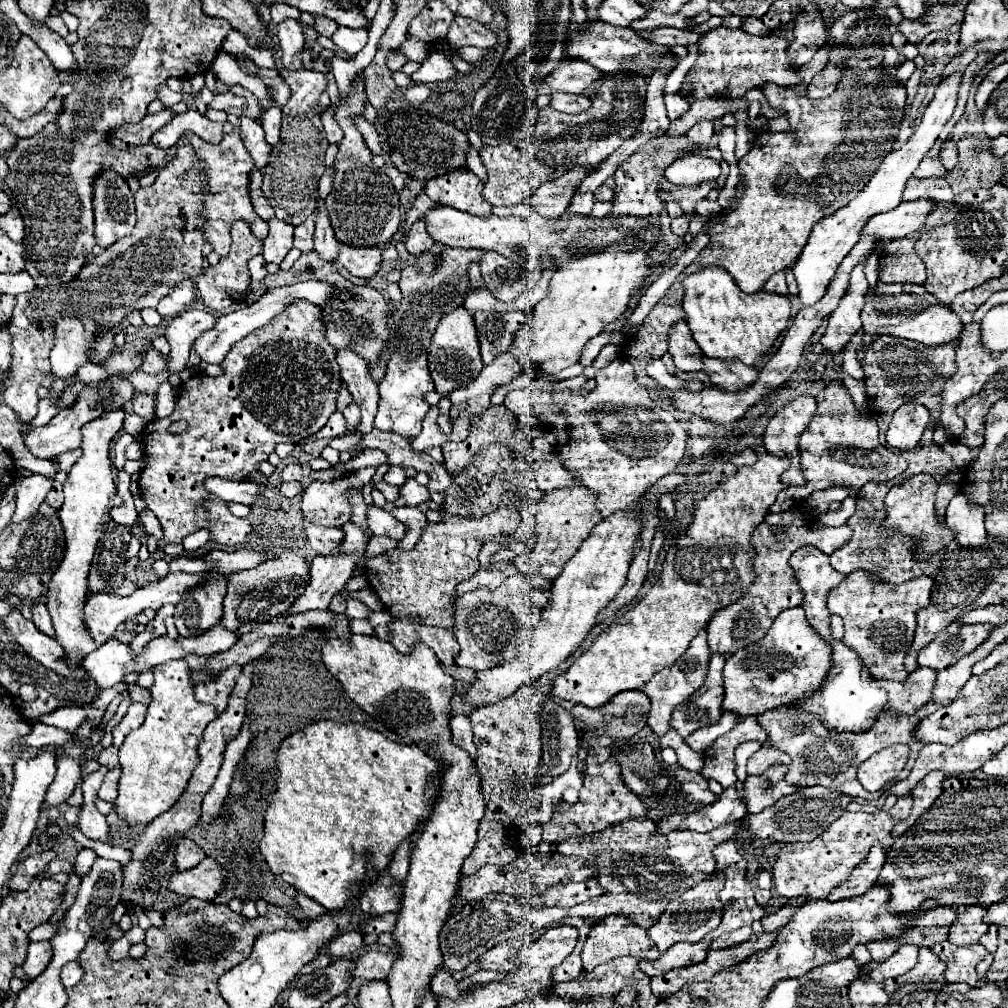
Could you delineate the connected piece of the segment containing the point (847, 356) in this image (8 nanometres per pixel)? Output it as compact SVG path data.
M860 329L860 331L850 339L848 347L844 349L844 361L842 361L842 365L844 365L844 371L846 371L850 377L854 377L854 379L862 379L862 377L864 377L864 371L862 371L858 359L856 359L856 353L858 353L858 349L860 349L860 345L862 345L862 339L864 339L864 331Z

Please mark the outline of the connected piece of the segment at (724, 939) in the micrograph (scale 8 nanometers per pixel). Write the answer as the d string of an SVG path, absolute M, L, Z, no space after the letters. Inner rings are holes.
M744 927L744 929L738 929L738 931L734 931L734 933L728 933L728 935L718 937L710 947L714 947L714 949L722 949L722 947L738 945L738 943L742 943L742 941L748 941L750 935L752 935L752 929L750 929L750 927Z

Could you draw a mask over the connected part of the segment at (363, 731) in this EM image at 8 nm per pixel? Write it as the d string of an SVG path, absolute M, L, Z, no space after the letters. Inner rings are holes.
M316 721L302 731L282 739L276 757L276 789L264 813L264 835L260 853L274 875L288 881L294 889L318 901L326 909L342 909L356 889L356 883L366 877L364 853L372 853L372 865L384 871L394 847L406 841L420 821L428 815L430 803L424 795L428 775L438 769L438 761L412 743L396 743L380 731L360 723Z

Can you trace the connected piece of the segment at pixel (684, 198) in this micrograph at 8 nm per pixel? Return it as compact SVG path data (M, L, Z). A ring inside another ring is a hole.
M706 181L706 183L700 183L698 187L676 187L670 195L670 199L676 199L680 201L684 213L692 213L694 211L694 203L702 197L708 195L710 189L716 187L716 181Z

